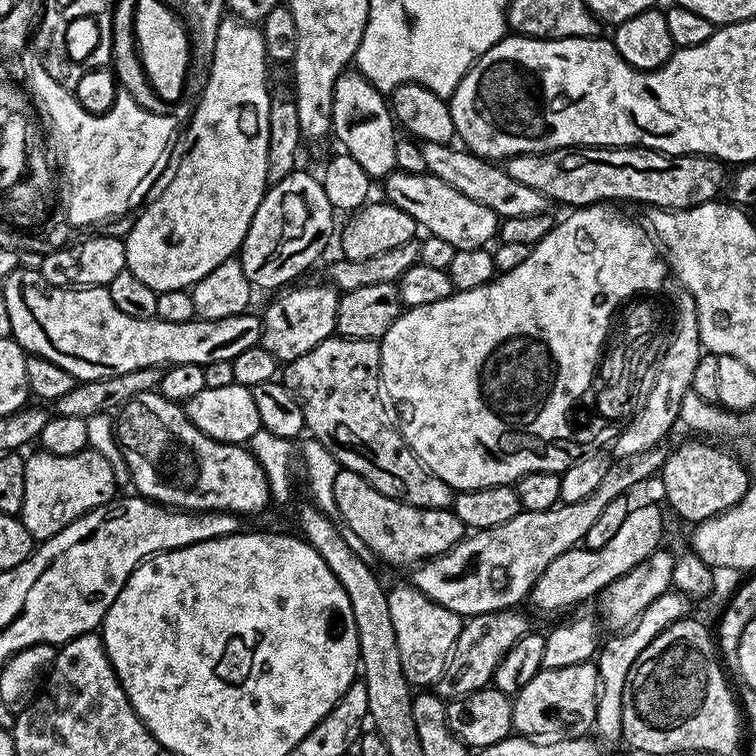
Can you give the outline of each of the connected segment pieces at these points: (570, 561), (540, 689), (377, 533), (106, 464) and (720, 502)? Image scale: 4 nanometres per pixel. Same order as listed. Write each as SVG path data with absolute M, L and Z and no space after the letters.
M640 504L629 507L622 527L614 534L611 542L606 542L602 550L590 550L577 546L566 550L566 554L558 554L550 566L536 580L530 593L530 603L540 612L564 612L583 600L599 597L600 591L610 582L630 574L634 566L638 566L653 552L661 547L660 539L664 536L664 516L656 504Z
M595 663L541 670L512 701L512 726L529 738L580 738L593 731L600 693L600 675Z
M341 470L334 478L334 502L336 503L336 516L342 521L343 527L354 530L354 534L358 534L362 542L366 542L368 549L380 562L385 560L388 564L416 566L425 560L433 560L435 556L441 556L444 552L452 551L454 545L466 535L465 526L455 512L446 508L419 508L391 500L386 494L374 490L374 486L366 482L366 478L347 470Z
M36 450L32 457L29 455L25 459L24 477L26 494L22 494L19 518L36 542L49 540L82 514L108 504L118 496L118 485L110 462L95 450L69 456L55 456Z
M692 438L689 444L680 444L673 452L669 451L658 473L669 506L692 526L730 510L746 494L750 483L750 473L741 461L739 464L730 453L715 448L712 445L715 443L699 444L696 440L699 439Z

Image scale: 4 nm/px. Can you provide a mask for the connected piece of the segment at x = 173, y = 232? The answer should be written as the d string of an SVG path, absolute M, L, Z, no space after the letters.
M225 18L220 22L218 42L211 45L210 51L212 69L204 84L200 105L188 124L188 156L181 158L176 173L174 168L172 181L164 189L159 189L160 197L156 201L153 199L135 217L137 220L124 240L127 271L138 274L138 278L142 278L142 282L157 294L179 288L191 289L192 285L206 278L214 266L222 266L222 262L233 259L239 253L246 230L250 230L250 222L269 187L267 147L272 93L268 86L270 61L264 49L264 38L259 27Z

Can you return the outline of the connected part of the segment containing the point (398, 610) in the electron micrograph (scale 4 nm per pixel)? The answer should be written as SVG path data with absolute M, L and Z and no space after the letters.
M413 586L391 589L388 592L390 619L394 621L394 634L398 637L398 654L402 658L402 670L409 684L432 686L448 667L448 657L462 627L461 617Z

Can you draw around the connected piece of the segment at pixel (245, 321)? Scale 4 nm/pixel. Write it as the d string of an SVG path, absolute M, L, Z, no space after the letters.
M17 266L10 275L3 277L2 294L6 298L6 314L10 318L10 326L12 327L10 336L15 340L25 353L33 356L41 356L50 362L54 362L54 366L62 366L62 370L66 370L66 374L70 374L77 382L81 380L97 380L98 378L110 378L116 372L118 374L130 374L130 370L142 370L143 368L163 369L165 366L174 364L209 364L210 362L226 362L238 358L238 354L243 354L245 350L257 347L260 344L260 335L264 329L261 317L254 314L255 311L249 310L231 316L230 318L218 318L217 320L194 319L190 322L162 322L161 320L143 320L142 318L130 318L130 314L122 314L122 310L118 310L118 306L114 306L114 298L110 298L107 287L99 288L53 288L50 282L46 282L46 278L35 267L24 268Z

